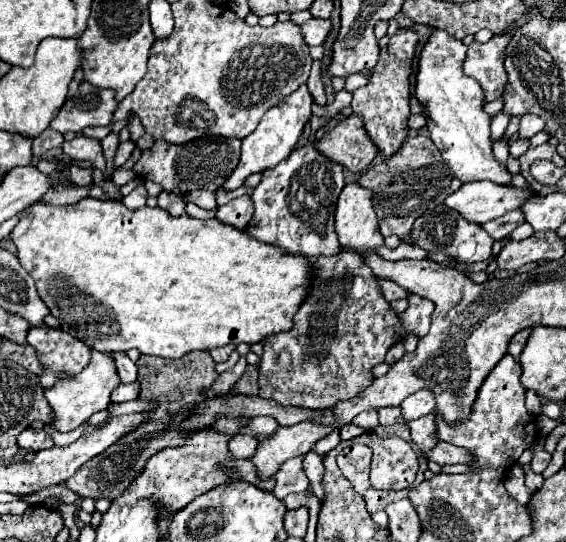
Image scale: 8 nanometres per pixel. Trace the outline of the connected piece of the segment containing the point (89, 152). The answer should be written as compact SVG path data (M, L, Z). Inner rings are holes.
M76 136L74 140L64 142L62 150L64 150L64 154L70 160L90 160L98 170L103 172L105 178L111 178L107 173L106 167L104 167L106 166L106 162L104 162L102 146L100 146L98 140L88 138L88 136Z

